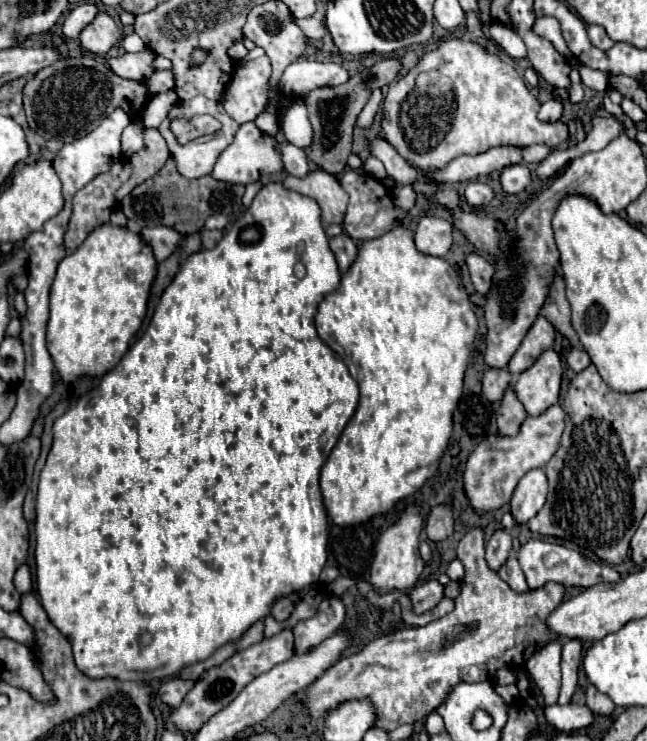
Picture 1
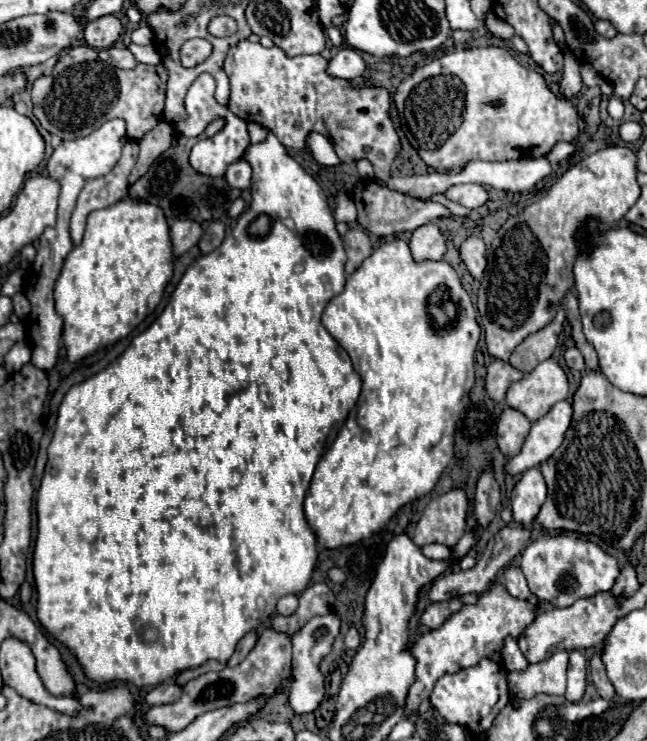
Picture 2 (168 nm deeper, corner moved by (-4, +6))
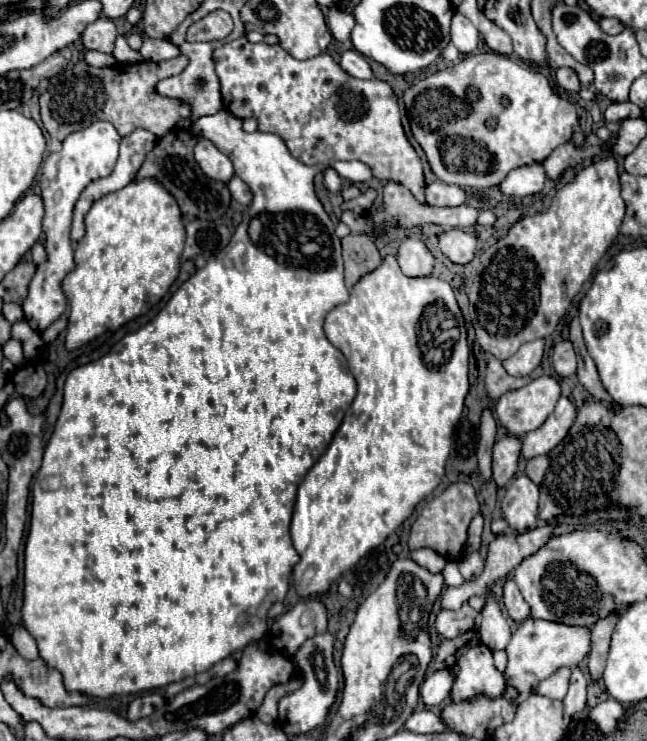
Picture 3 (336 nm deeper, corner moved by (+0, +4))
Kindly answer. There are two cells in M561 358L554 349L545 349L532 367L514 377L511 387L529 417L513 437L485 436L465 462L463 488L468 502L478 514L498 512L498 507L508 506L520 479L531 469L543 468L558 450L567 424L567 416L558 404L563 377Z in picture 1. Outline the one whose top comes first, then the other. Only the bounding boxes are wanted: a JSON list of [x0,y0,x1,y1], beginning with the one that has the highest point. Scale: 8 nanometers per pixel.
[[511,349,563,417],[462,404,566,514]]

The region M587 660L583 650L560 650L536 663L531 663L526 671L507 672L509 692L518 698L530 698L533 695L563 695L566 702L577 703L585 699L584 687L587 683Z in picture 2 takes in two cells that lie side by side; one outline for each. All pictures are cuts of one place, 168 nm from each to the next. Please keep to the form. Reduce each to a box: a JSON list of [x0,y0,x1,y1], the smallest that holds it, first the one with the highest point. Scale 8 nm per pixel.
[[566,648,589,703],[507,650,569,698]]

